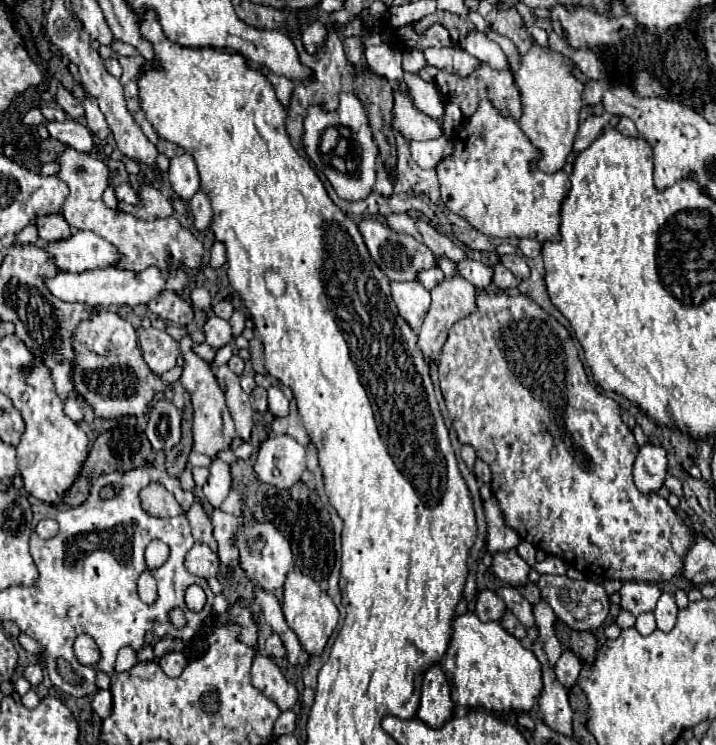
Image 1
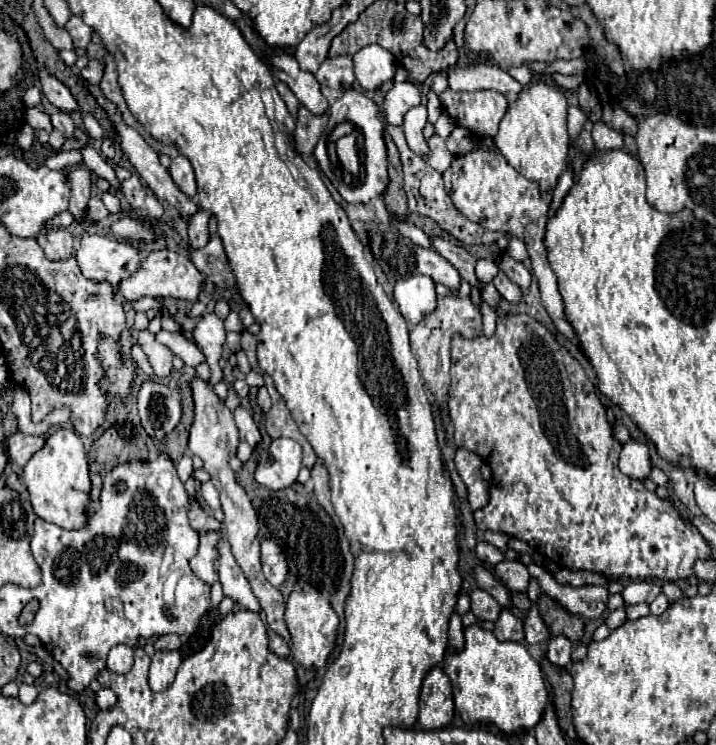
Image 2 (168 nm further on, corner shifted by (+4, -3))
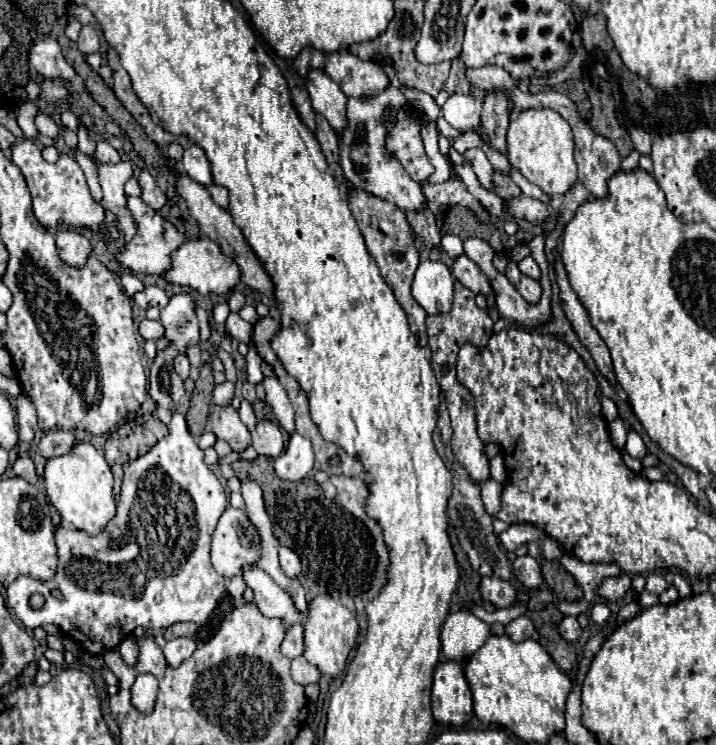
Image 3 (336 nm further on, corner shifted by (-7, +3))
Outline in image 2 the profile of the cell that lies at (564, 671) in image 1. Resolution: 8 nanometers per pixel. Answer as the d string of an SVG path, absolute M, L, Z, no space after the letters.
M553 637L553 639L549 639L547 659L555 667L567 667L571 663L571 653L573 653L573 643L567 637Z

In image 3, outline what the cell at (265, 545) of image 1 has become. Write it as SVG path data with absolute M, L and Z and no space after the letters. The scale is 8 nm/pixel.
M280 547L280 569L288 575L288 577L298 577L300 575L300 559L298 555L288 549L288 547Z

